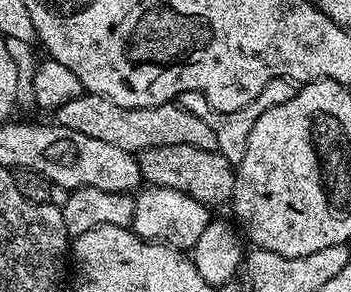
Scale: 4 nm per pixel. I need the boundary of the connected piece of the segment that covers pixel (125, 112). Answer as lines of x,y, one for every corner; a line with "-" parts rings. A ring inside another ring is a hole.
82,92
75,100
71,100
71,104
65,104
55,111
55,122
58,126
75,128
75,132
83,132
83,136
95,136
95,140
115,144
115,148
130,152
150,150
167,144
191,144
191,148
217,149
215,132
211,132
207,120
199,120
199,116
187,112
187,108
177,105
176,101
147,108
123,108
103,96

